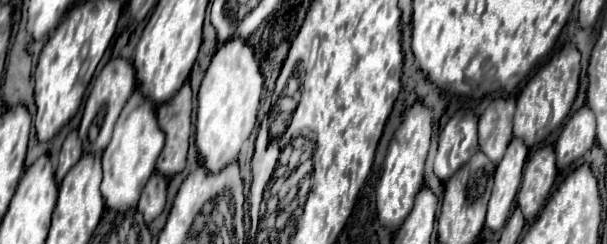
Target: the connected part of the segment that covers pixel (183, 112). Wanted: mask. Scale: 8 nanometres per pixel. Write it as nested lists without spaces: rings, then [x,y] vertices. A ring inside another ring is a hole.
[[[186,82],[170,102],[158,108],[158,126],[166,134],[166,144],[156,164],[156,172],[160,176],[172,178],[174,174],[184,170],[192,126],[190,116],[192,116],[192,90],[190,84]]]

